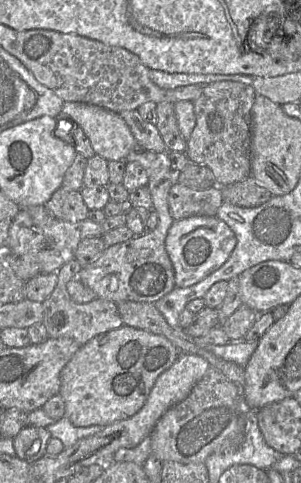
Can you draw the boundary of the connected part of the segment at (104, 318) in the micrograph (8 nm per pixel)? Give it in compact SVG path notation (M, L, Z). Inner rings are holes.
M74 258L57 271L57 285L52 294L42 303L44 312L42 324L50 338L71 338L80 345L84 345L95 336L120 328L124 323L117 304L113 301L96 298L88 303L76 303L70 298L67 283L77 278L81 269L80 263Z

